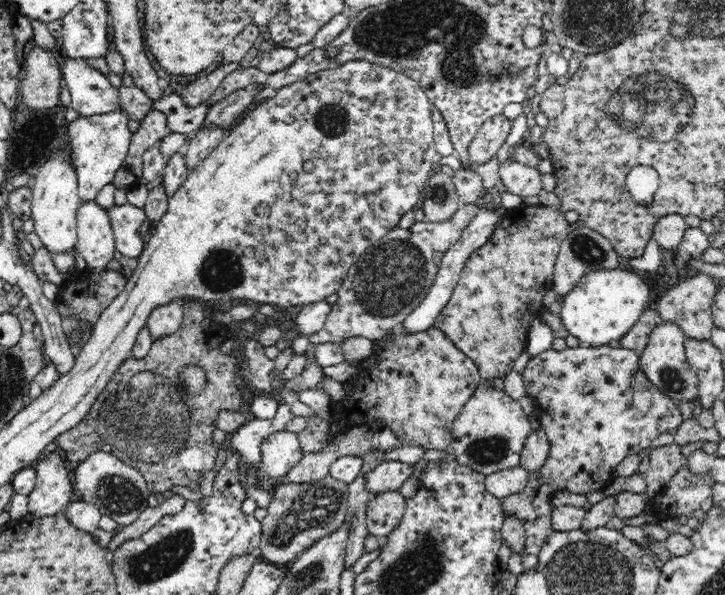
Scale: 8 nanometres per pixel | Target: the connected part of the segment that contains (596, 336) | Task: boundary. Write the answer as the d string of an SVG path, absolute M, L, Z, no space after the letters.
M626 265L614 270L589 272L560 299L559 315L569 334L576 336L583 346L617 345L648 308L648 294L648 286L638 278L635 270Z

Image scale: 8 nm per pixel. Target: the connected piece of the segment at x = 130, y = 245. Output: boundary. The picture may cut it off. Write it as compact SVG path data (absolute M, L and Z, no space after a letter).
M126 203L120 206L114 204L107 214L114 231L115 249L126 258L138 258L145 247L140 228L147 223L146 212Z

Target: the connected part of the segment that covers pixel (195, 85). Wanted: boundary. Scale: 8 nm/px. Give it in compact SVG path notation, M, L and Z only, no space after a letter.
M252 47L241 63L230 62L230 64L222 63L214 72L202 78L196 78L193 82L187 84L179 94L180 101L186 106L198 106L206 103L206 100L214 94L214 91L220 86L220 83L234 70L249 65L256 57L257 49Z

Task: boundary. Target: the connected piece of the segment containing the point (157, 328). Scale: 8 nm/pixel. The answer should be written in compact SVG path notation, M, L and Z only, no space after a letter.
M178 298L172 300L170 304L158 306L158 308L154 308L150 312L147 327L155 340L178 332L178 328L180 328L180 324L183 321L185 301L182 298Z

